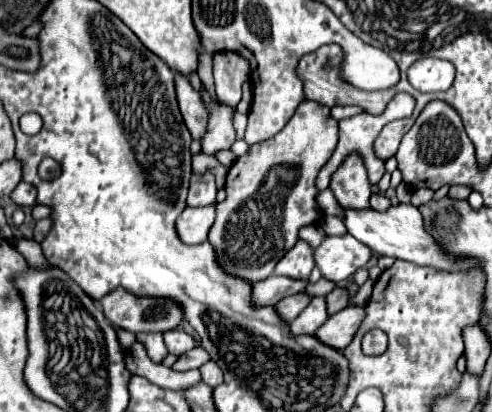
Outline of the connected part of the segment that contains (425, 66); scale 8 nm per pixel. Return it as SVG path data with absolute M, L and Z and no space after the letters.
M427 57L427 59L415 61L415 65L411 65L407 77L409 77L409 83L421 93L445 91L453 85L455 67L449 61Z

